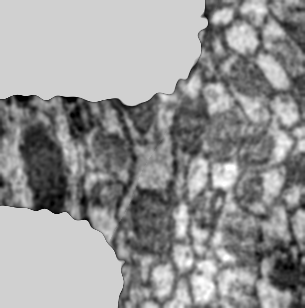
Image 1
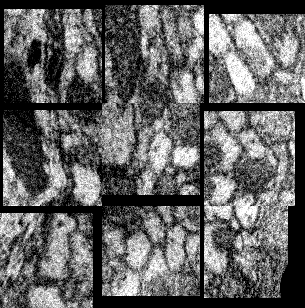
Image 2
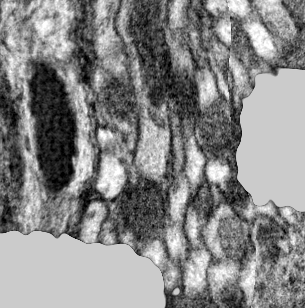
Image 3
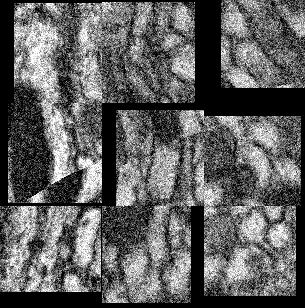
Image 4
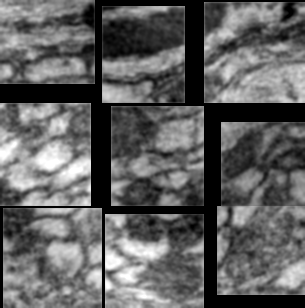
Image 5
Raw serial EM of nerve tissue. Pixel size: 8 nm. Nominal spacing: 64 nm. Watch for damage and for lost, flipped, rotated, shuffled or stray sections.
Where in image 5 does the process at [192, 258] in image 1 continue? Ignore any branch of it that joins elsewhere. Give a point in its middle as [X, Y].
[82, 167]

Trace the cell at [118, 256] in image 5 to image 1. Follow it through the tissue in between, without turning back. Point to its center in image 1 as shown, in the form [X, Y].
[276, 233]

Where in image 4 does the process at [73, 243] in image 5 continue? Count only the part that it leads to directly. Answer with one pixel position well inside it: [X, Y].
[245, 264]

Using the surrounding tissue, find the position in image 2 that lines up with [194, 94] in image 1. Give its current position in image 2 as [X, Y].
[163, 89]

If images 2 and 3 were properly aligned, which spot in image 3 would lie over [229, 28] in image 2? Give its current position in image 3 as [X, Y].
[255, 2]

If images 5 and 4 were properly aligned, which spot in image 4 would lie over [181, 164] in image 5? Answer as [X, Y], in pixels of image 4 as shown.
[189, 167]

